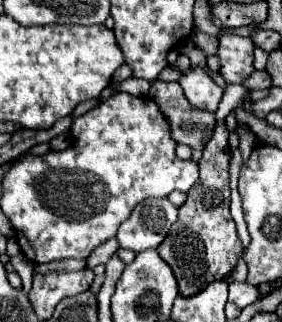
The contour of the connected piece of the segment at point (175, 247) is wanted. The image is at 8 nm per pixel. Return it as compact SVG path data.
M225 119L217 123L211 141L203 149L199 161L201 177L189 189L187 201L179 207L179 219L173 223L165 241L157 247L159 255L173 269L173 275L179 283L181 297L193 297L201 293L209 283L225 279L237 265L243 243L237 237L235 221L229 215L229 157L231 149L227 143L229 129Z

